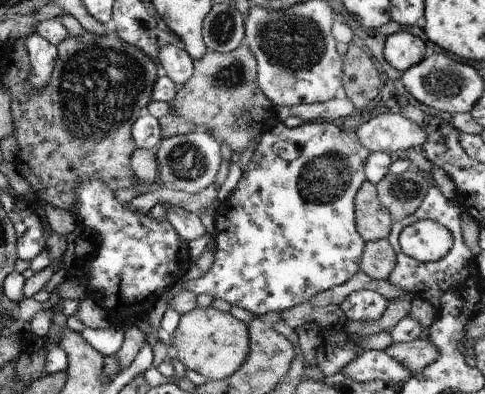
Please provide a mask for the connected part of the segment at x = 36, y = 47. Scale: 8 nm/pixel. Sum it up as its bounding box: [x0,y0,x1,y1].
[21,33,58,91]

